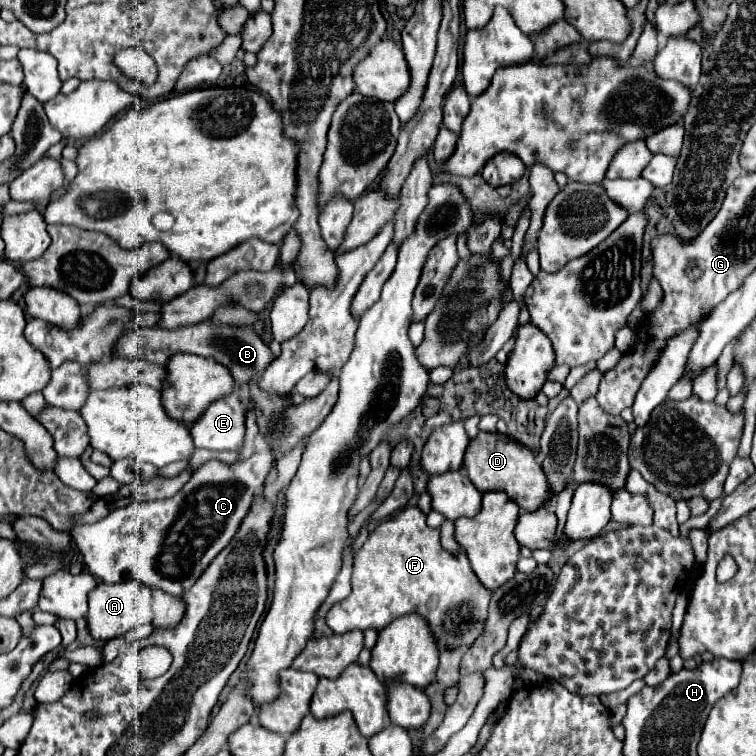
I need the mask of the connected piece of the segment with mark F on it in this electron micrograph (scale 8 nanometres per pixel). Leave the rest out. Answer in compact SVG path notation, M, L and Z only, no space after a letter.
M404 507L396 517L382 521L354 553L352 593L326 613L334 633L352 629L382 629L404 613L418 613L436 633L440 649L468 649L484 627L490 591L480 585L468 559L458 559L440 545L440 531L426 525L418 507Z

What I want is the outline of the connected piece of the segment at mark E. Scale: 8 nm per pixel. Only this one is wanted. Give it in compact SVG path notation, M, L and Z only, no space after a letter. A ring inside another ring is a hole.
M228 395L212 401L206 411L190 425L192 439L196 447L232 451L238 449L244 441L244 405L236 395Z

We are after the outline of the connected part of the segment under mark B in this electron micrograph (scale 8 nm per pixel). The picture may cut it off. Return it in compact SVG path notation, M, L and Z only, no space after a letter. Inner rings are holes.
M202 321L202 323L194 323L194 325L182 325L176 329L134 329L132 333L128 333L128 337L124 337L124 341L120 341L120 345L116 347L116 355L124 355L124 357L140 357L144 361L152 361L152 363L160 363L166 365L168 357L174 353L194 353L200 357L210 357L216 363L224 365L234 381L238 385L250 383L252 379L260 377L266 367L272 363L274 353L268 347L268 343L256 333L256 329L252 325L220 325L214 321Z

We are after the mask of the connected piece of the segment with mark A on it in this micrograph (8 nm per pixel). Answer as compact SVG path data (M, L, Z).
M120 581L120 583L100 583L88 595L88 631L90 635L104 643L116 637L122 637L136 629L138 625L152 623L152 607L150 607L150 587L142 585L140 581Z

